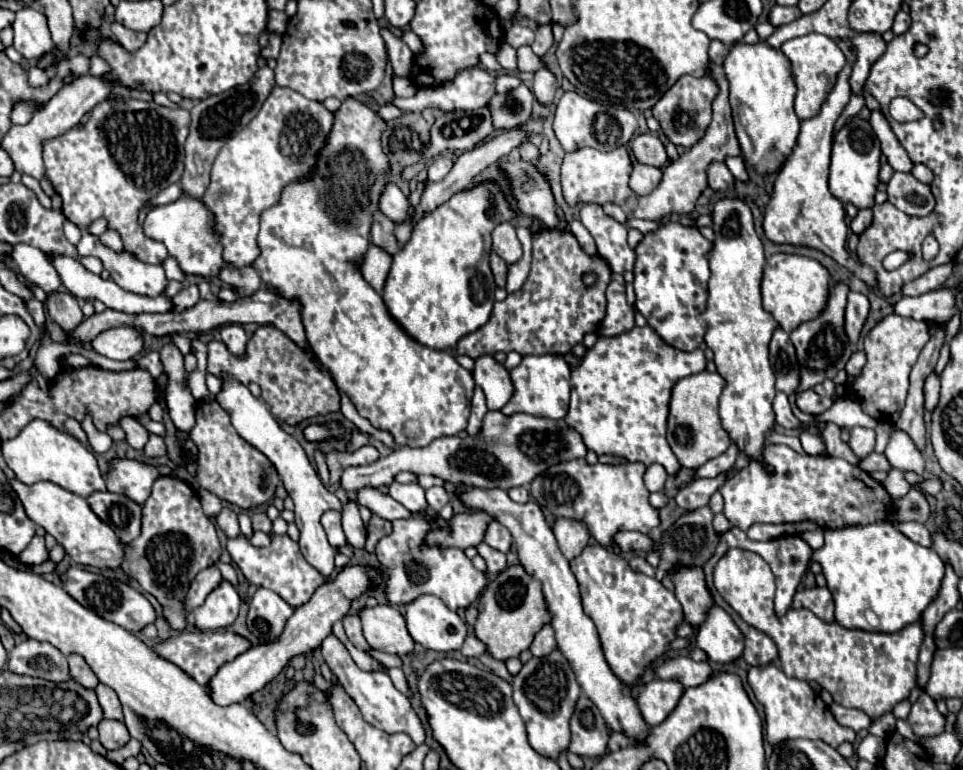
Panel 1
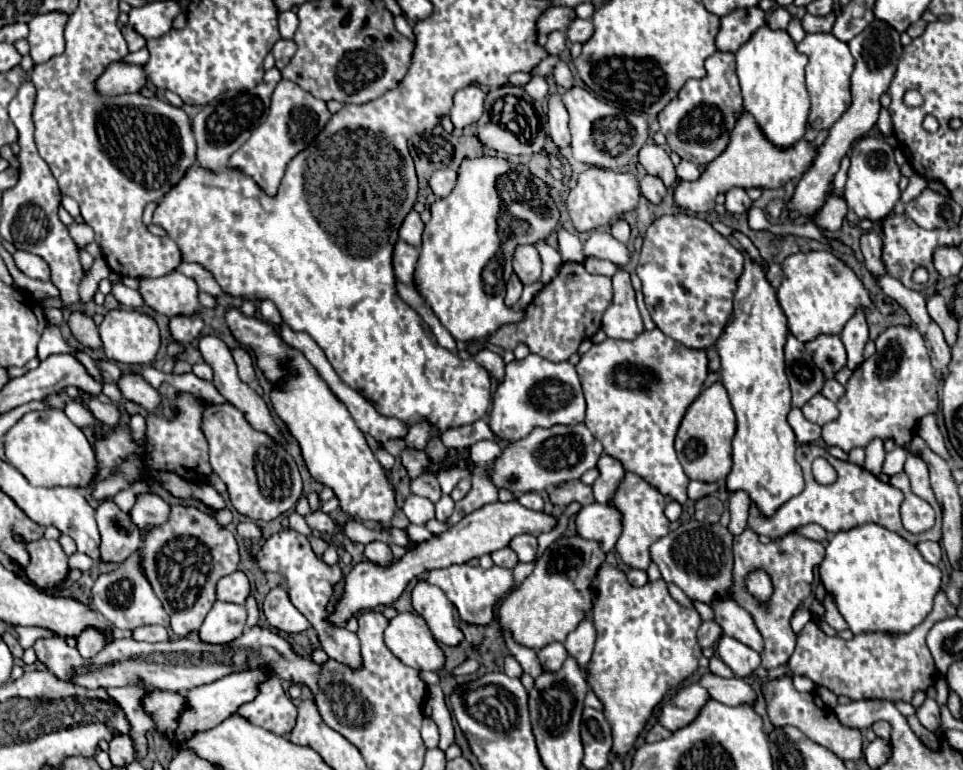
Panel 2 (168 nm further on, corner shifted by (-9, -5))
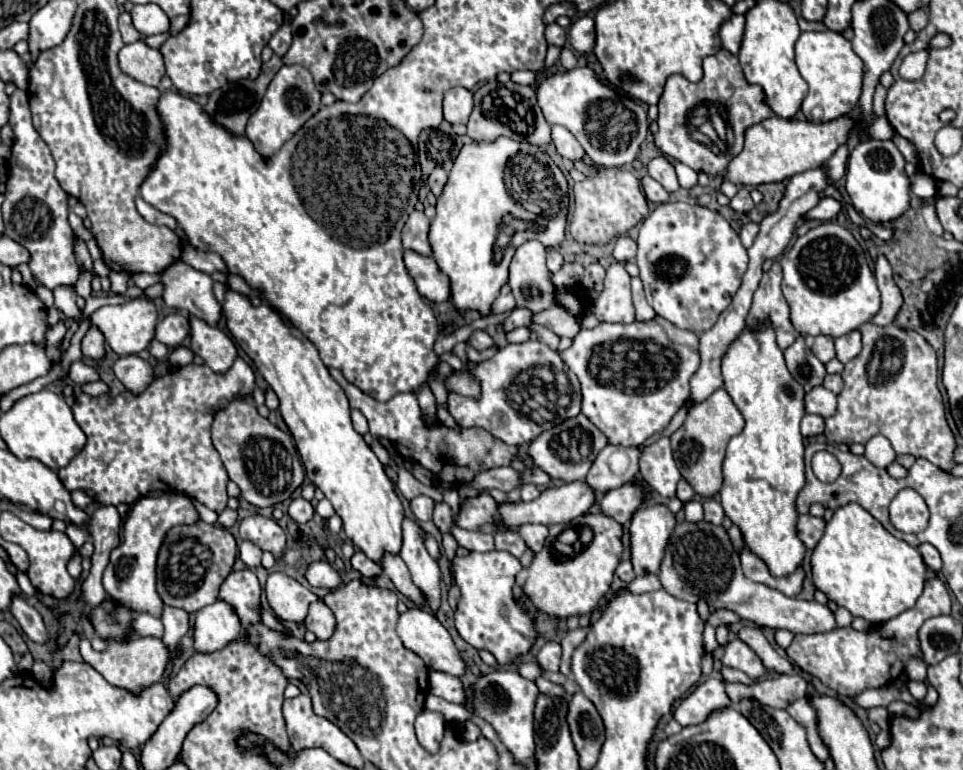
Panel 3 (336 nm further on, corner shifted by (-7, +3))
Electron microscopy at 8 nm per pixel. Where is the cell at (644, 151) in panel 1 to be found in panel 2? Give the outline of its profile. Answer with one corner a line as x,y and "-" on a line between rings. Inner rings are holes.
646,144
640,150
640,154
638,154
638,162
646,168
646,172
650,176
660,178
666,188
672,188
678,182
674,164
672,164
668,152
662,146
658,146
658,144

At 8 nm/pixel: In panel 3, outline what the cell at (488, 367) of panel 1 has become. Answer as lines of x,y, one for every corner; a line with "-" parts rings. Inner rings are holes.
474,330
472,332
472,336
468,338
468,342
478,350
478,352
482,352
482,350
488,350
488,348
492,348
492,338
486,334
486,332
482,332
482,330

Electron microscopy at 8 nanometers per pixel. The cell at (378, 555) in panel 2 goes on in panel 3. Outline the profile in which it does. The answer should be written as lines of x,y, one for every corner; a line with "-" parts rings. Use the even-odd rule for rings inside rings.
384,552
380,566
384,568
384,574
394,582
394,586
398,588
398,592
402,592
404,596
408,596
408,598
410,598
412,602
416,602
416,604
424,604
422,594
420,594
418,588
412,584
410,572
408,572
404,560
402,560
398,554

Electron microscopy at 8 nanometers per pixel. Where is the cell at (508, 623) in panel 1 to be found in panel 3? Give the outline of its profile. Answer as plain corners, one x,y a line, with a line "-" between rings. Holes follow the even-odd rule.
584,514
580,520
550,526
550,534
544,542
544,548
538,554
534,554
534,560
528,566
528,578
522,590
526,598
536,606
536,610
546,616
568,620
570,616
590,614
608,592
614,578
614,570
620,562
620,554
622,526
616,520
610,520
602,514
-
582,526
588,526
594,532
594,538
588,546
580,542
572,546
558,542
560,532
568,528
580,530

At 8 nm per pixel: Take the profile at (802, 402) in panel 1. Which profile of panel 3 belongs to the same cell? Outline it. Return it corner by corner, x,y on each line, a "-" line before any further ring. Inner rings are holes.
816,386
804,396
804,408
808,414
818,414
828,418
836,412
836,394
826,390
824,386

